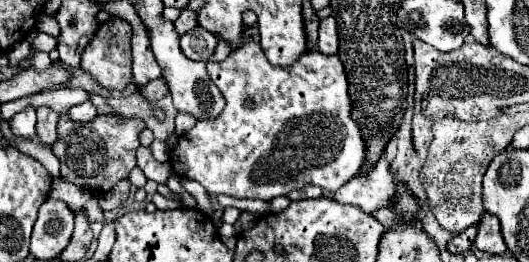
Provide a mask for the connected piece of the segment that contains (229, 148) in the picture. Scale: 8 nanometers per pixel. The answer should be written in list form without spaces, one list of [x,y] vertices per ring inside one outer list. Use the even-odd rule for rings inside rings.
[[[247,43],[241,49],[233,51],[225,61],[221,63],[207,63],[207,73],[211,77],[211,81],[219,87],[221,95],[225,97],[225,109],[221,111],[221,115],[217,115],[215,119],[197,119],[195,127],[191,131],[187,131],[185,135],[179,137],[179,141],[175,143],[175,147],[169,151],[169,161],[173,165],[173,171],[179,177],[185,179],[193,179],[197,183],[201,183],[211,195],[231,195],[237,199],[263,199],[263,201],[271,201],[279,195],[287,195],[293,189],[301,189],[307,185],[317,185],[321,189],[327,191],[337,191],[341,185],[345,185],[345,181],[349,181],[349,177],[355,177],[365,161],[365,143],[361,137],[361,129],[359,125],[351,119],[351,99],[349,99],[349,91],[347,91],[347,77],[343,73],[343,65],[339,61],[337,55],[323,55],[317,49],[311,49],[309,53],[305,53],[305,57],[297,59],[293,65],[289,67],[275,67],[267,61],[267,57],[263,55],[263,51],[259,49],[257,43]],[[245,101],[251,101],[253,107],[245,107]]]

